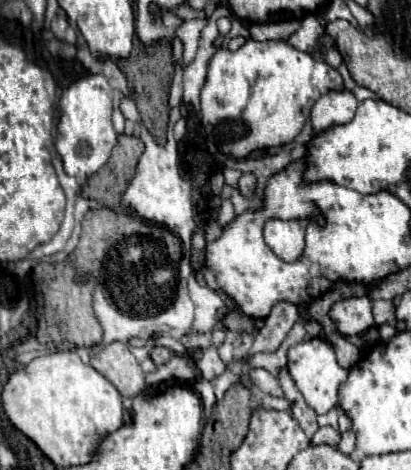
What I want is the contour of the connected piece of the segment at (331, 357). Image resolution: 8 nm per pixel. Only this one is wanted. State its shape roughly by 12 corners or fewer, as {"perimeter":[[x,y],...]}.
{"perimeter":[[324,338],[288,350],[286,368],[308,406],[336,406],[348,370]]}

